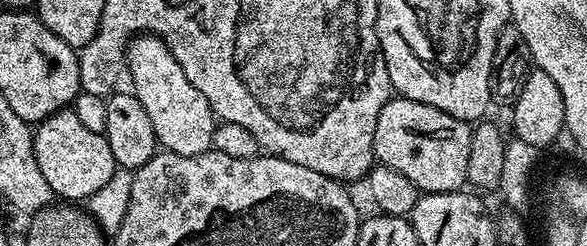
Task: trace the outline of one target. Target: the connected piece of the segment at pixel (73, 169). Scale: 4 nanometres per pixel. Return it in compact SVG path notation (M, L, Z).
M74 109L59 110L53 116L49 116L44 122L38 123L33 130L33 152L37 160L37 168L41 168L41 176L49 184L52 195L61 197L71 204L79 204L84 200L91 198L93 192L101 192L105 184L117 173L117 167L113 160L113 152L109 149L107 138L98 129L86 126L77 115Z

